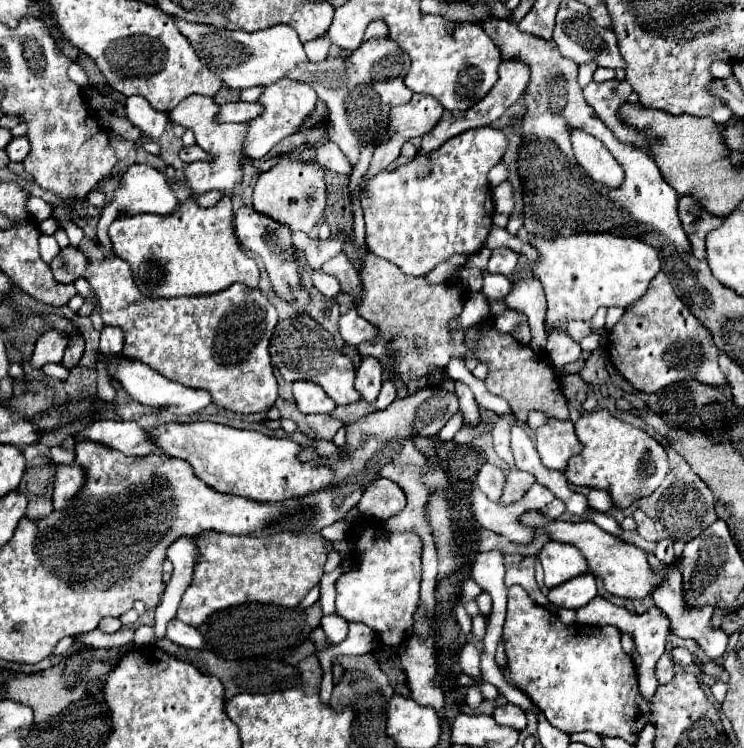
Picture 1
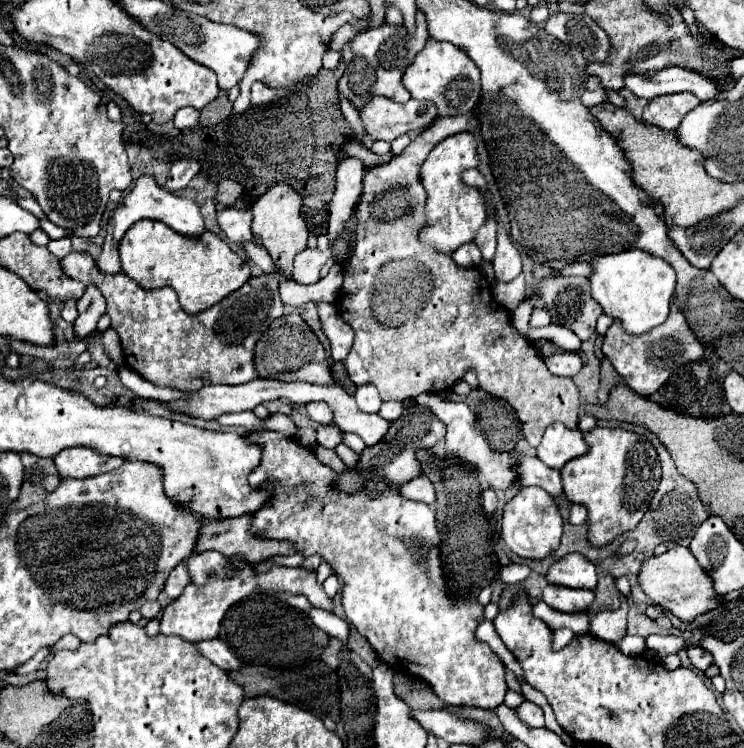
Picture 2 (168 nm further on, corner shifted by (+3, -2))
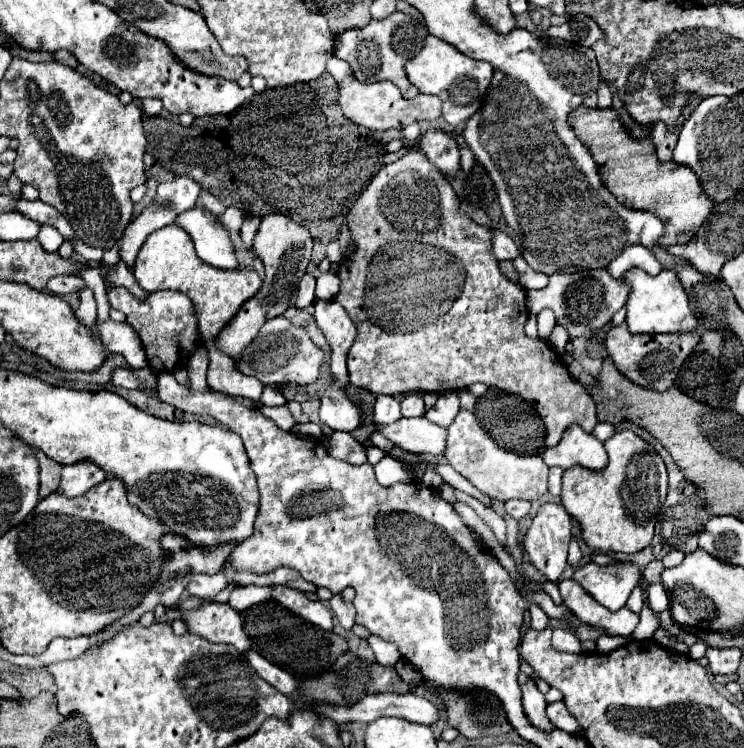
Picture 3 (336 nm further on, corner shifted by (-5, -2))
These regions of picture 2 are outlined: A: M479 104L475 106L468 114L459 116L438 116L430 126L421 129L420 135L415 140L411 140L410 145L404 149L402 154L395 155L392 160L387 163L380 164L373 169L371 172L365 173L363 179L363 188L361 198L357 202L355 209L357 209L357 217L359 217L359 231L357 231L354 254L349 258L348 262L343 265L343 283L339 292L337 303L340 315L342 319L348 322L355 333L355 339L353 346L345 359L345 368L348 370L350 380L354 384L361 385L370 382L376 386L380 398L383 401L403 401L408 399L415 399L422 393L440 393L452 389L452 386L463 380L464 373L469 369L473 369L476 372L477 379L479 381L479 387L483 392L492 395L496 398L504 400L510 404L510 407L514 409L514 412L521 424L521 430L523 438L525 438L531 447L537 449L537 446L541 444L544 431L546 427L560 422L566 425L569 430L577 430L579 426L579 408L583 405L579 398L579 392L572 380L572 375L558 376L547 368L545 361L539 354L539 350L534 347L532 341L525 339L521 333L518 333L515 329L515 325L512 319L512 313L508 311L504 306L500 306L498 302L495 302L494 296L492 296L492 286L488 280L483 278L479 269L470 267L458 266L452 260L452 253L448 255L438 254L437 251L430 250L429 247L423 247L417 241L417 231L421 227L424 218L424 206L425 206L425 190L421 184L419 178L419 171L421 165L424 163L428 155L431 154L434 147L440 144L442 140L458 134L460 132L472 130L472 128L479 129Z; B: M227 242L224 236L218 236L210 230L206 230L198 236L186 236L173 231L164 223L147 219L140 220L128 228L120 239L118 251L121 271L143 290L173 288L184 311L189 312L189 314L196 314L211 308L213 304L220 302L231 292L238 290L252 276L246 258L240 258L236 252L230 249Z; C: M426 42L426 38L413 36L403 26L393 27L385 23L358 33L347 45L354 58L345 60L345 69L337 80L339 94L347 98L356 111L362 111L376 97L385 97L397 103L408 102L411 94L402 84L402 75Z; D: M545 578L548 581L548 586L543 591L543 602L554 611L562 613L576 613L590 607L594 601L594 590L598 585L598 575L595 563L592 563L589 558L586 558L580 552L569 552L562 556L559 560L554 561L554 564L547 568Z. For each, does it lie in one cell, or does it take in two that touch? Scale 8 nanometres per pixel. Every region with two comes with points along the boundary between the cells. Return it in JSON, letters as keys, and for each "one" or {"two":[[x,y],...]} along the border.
{"A":"one","B":"one","C":"one","D":{"two":[[548,584],[584,587],[593,591]]}}

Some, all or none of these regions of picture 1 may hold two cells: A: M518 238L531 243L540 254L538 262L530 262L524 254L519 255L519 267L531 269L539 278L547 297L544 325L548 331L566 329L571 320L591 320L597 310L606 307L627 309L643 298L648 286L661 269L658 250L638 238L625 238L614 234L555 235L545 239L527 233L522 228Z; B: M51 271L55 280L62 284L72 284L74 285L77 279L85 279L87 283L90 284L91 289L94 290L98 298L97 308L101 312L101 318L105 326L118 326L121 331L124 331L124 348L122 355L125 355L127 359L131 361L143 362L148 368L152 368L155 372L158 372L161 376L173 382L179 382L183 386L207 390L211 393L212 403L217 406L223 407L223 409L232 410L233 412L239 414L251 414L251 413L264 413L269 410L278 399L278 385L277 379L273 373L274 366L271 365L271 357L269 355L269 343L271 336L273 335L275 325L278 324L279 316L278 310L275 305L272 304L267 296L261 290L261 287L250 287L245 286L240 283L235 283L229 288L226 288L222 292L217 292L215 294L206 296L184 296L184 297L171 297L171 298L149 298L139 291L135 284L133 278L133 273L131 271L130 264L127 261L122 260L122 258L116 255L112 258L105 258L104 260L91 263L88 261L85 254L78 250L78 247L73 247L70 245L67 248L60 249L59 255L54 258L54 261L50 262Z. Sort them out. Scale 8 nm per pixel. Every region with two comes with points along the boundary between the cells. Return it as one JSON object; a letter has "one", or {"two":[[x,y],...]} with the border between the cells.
{"A":"one","B":"one"}

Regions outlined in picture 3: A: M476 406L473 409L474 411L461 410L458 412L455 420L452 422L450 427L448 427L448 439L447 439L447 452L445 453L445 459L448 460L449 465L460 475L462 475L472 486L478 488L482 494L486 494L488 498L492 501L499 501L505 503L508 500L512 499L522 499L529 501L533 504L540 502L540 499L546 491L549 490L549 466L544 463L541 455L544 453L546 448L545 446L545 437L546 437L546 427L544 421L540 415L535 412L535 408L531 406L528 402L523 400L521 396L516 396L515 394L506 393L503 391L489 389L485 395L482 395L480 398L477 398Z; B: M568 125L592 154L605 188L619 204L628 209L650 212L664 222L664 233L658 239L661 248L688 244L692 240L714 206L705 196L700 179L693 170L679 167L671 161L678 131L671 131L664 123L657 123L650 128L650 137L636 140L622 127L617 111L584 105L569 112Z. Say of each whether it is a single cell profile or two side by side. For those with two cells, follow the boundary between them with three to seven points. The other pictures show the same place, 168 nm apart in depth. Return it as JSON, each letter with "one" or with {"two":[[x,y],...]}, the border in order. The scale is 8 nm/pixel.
{"A":{"two":[[473,412],[479,425],[500,446],[521,455],[540,455]]},"B":{"two":[[651,137],[656,158],[660,162],[670,161]]}}

